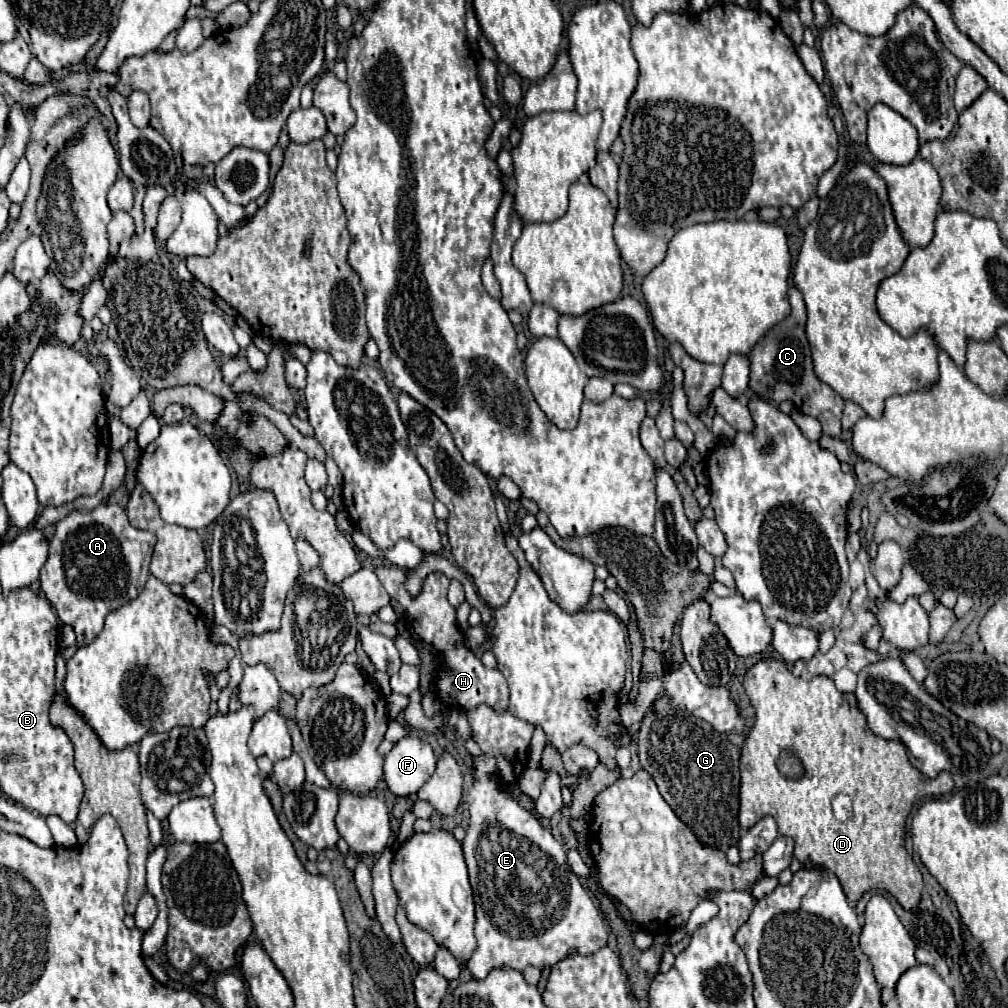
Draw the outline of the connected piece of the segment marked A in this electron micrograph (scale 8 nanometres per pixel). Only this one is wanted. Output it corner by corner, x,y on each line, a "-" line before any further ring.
101,504
89,514
71,512
67,518
57,522
57,532
49,546
49,558
41,568
41,590
47,596
49,604
55,608
59,620
63,624
73,626
77,634
77,646
91,644
95,636
103,628
103,620
109,612
125,606
145,588
149,576
149,560
153,554
153,534
145,530
137,530
129,524
125,510
117,504

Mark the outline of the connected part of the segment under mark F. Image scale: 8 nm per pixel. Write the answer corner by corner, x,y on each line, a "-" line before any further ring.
405,736
385,756
385,782
395,796
415,794
435,772
435,764
437,754
429,742
419,736

